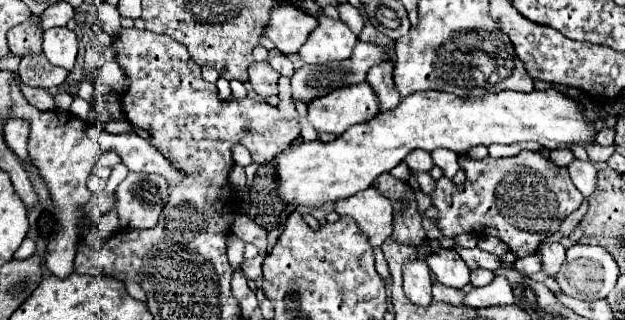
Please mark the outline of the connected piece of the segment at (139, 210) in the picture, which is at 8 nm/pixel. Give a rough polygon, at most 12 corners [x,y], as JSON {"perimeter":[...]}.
{"perimeter":[[128,173],[116,187],[122,229],[152,229],[166,179]]}

